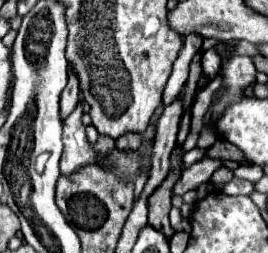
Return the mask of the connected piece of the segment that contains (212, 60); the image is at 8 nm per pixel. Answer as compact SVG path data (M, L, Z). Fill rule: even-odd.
M210 48L203 52L201 65L203 75L211 81L218 74L222 58L215 48Z

